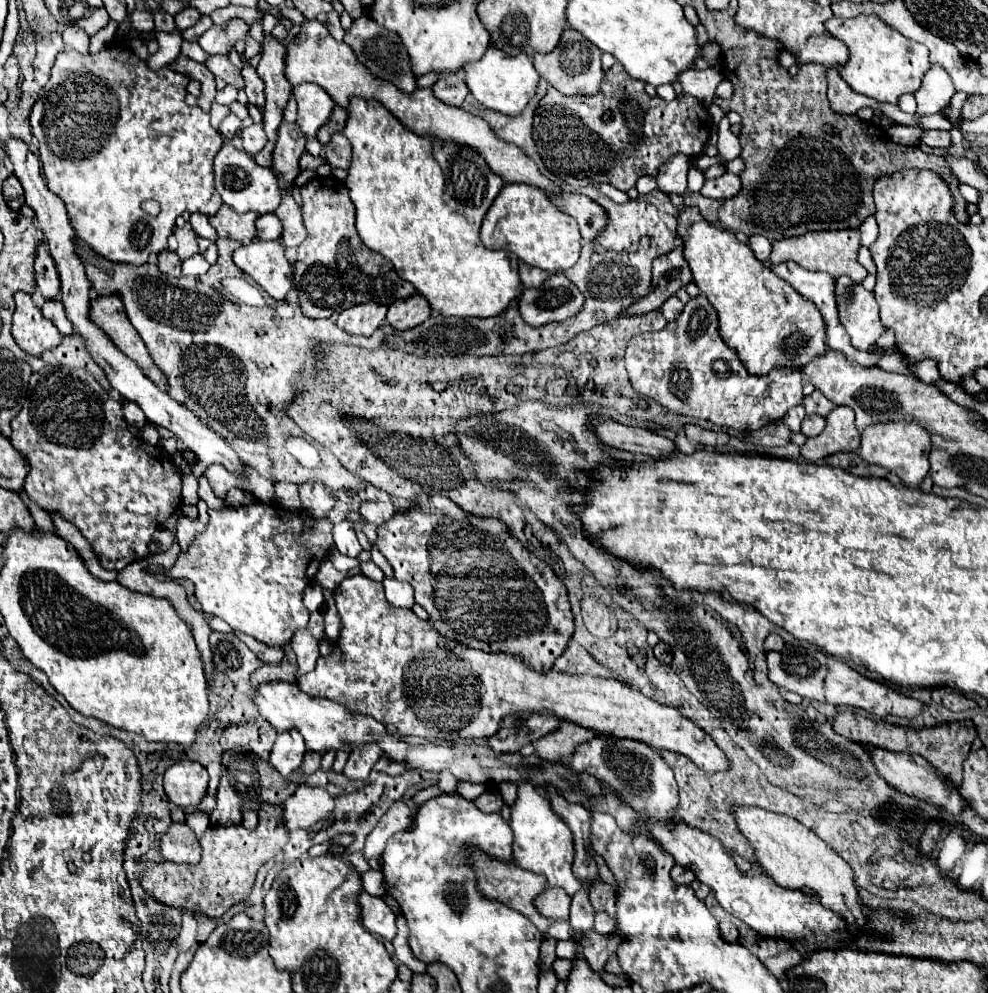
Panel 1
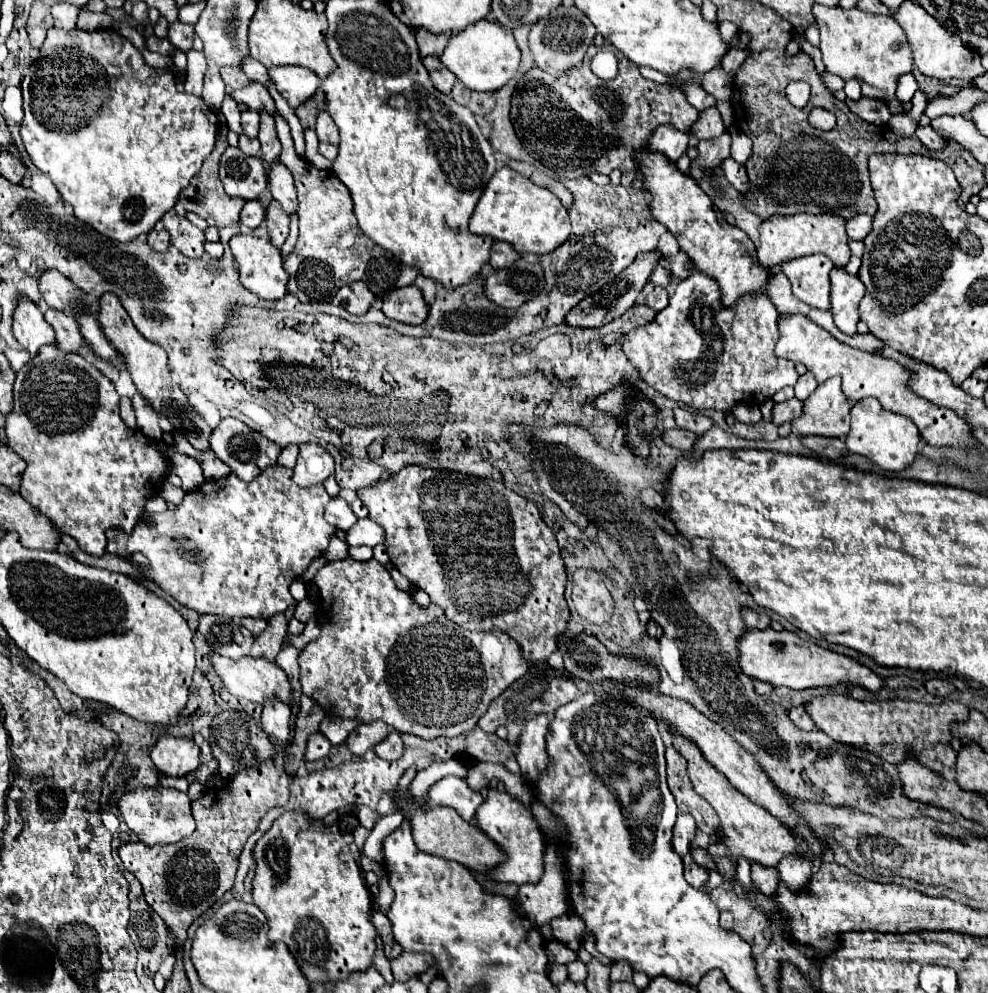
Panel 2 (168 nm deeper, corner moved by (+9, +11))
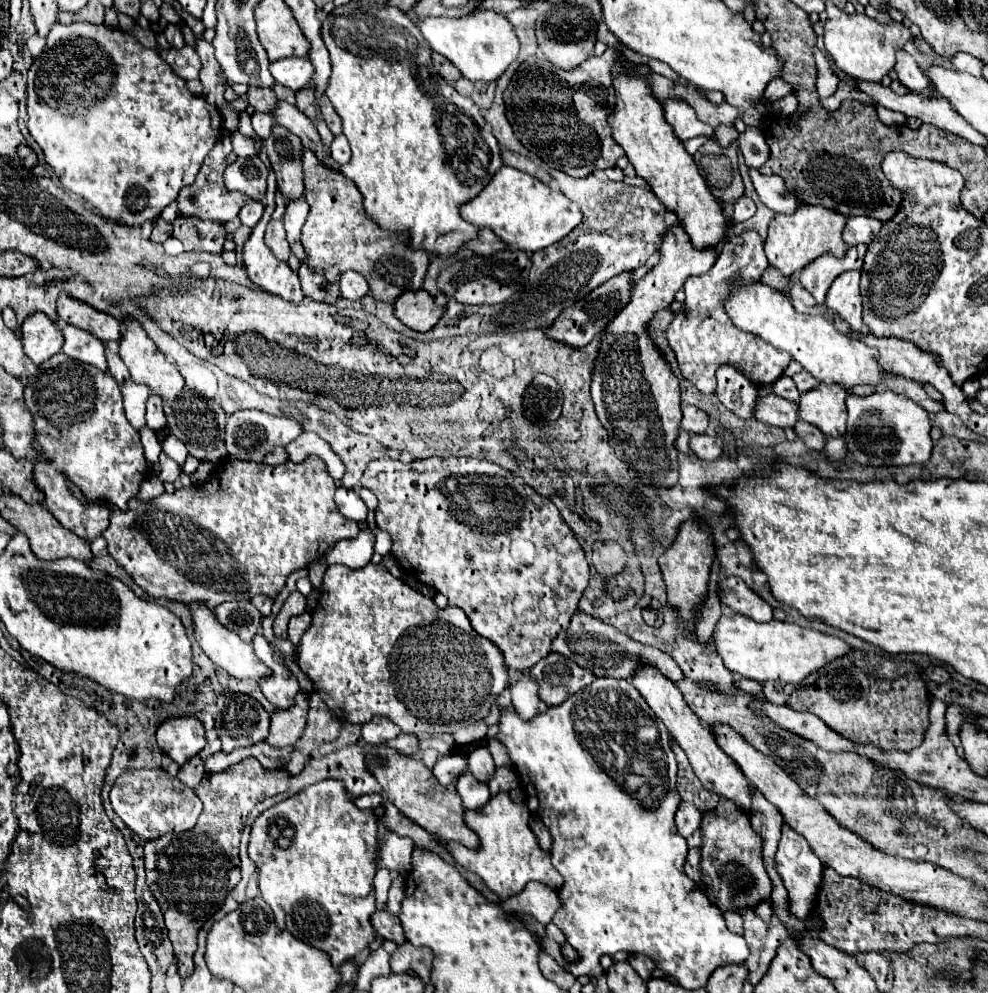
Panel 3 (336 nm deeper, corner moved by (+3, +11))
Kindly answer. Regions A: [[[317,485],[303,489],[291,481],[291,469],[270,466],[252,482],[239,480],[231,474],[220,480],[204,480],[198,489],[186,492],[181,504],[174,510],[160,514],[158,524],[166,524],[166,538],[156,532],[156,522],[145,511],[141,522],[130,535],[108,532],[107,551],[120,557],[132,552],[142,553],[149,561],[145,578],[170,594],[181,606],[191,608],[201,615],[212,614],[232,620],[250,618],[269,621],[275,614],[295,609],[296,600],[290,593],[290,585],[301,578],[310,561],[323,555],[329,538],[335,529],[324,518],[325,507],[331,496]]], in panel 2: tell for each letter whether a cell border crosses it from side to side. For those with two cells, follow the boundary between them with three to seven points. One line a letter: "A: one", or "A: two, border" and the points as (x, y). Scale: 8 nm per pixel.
A: one

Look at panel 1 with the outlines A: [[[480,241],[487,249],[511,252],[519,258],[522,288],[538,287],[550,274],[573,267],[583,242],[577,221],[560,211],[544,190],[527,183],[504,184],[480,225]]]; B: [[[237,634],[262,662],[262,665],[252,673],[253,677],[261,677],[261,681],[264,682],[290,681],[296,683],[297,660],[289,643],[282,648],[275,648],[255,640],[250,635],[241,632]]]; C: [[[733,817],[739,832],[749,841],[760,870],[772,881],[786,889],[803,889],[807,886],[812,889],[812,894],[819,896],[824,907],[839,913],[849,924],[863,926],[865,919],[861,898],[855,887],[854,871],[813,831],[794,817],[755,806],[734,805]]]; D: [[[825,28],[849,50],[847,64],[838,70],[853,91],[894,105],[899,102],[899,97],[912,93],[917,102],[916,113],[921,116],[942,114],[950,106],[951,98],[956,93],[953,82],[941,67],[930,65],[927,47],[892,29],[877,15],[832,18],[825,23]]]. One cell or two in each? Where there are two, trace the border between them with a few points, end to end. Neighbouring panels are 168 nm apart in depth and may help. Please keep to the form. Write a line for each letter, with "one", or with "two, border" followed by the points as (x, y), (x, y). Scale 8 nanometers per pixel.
A: two, border (520, 261), (522, 260), (529, 265), (541, 268), (549, 274)
B: two, border (282, 647), (283, 656), (277, 663), (262, 662)
C: one
D: two, border (931, 65), (923, 74), (920, 85), (914, 94)

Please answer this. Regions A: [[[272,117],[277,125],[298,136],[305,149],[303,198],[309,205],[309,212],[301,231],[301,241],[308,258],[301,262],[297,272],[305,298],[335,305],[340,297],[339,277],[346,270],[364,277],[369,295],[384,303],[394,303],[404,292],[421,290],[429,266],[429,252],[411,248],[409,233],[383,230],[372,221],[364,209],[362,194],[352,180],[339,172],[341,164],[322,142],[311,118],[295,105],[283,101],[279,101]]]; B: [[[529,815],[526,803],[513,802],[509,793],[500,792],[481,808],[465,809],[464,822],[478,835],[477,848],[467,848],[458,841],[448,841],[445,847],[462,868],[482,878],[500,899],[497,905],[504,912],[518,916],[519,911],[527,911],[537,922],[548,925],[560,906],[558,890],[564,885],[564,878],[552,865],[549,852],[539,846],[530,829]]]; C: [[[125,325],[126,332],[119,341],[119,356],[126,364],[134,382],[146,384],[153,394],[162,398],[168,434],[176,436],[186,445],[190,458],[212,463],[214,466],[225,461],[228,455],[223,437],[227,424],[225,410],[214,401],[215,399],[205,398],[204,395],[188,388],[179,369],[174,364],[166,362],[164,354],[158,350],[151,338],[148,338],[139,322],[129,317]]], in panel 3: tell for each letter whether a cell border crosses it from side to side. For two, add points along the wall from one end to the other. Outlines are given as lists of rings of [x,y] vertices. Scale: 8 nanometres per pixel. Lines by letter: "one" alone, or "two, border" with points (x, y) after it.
A: two, border (305, 150), (308, 149), (327, 168), (338, 171)
B: two, border (557, 891), (538, 881), (531, 880), (516, 895), (500, 899)
C: one

